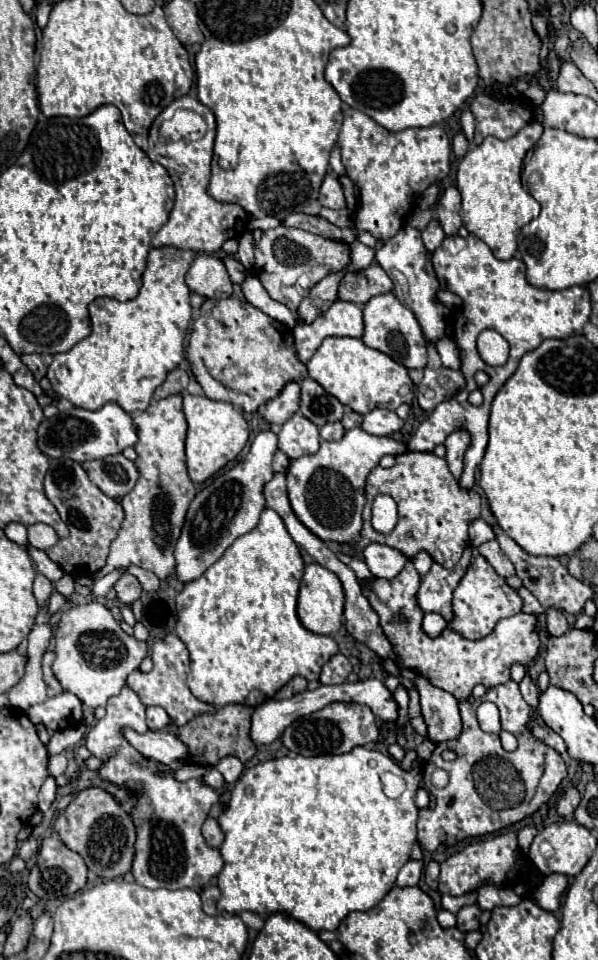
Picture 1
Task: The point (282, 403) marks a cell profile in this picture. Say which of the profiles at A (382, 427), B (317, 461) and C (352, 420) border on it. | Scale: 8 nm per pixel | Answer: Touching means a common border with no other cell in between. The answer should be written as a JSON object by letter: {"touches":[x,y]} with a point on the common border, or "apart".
{"A":"apart","B":"apart","C":"apart"}

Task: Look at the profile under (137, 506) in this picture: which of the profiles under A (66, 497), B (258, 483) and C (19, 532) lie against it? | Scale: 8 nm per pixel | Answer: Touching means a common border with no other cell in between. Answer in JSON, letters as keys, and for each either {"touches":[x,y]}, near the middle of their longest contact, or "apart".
{"A":{"touches":[112,540]},"B":{"touches":[180,531]},"C":"apart"}

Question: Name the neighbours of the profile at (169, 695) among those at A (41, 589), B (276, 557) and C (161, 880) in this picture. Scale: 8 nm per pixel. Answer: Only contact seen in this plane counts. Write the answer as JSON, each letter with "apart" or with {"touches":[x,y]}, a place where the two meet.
{"A":"apart","B":{"touches":[188,672]},"C":{"touches":[136,693]}}

